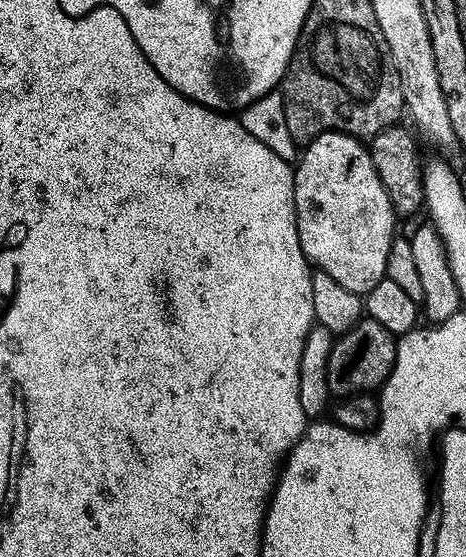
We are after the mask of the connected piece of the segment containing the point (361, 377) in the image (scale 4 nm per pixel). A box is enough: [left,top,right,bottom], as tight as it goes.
[327,317,398,397]

